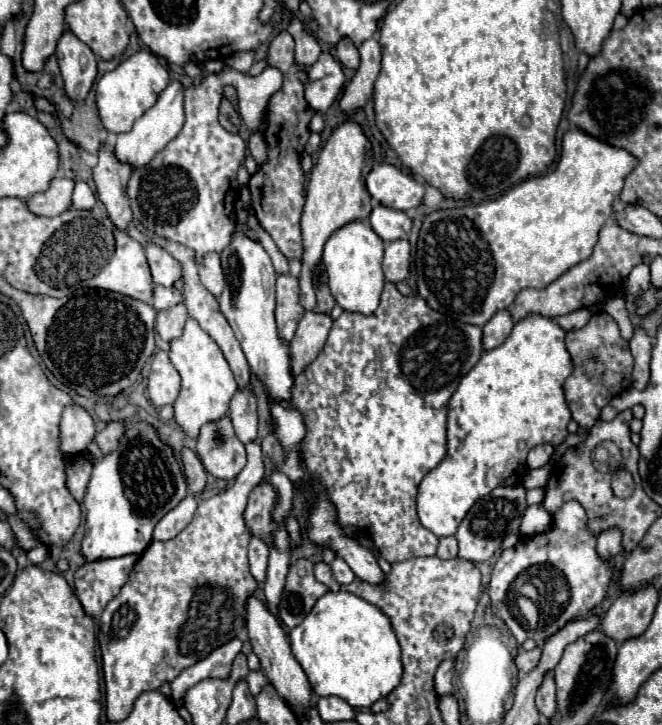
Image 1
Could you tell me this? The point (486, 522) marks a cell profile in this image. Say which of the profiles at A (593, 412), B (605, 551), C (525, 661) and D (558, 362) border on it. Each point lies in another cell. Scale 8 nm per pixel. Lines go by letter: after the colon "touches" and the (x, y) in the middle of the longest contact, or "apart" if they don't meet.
A: apart
B: apart
C: apart
D: touches (482, 497)

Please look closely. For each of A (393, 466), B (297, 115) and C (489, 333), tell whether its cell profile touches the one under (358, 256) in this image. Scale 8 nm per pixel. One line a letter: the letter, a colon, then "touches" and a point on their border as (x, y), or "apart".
A: touches (375, 308)
B: apart
C: apart

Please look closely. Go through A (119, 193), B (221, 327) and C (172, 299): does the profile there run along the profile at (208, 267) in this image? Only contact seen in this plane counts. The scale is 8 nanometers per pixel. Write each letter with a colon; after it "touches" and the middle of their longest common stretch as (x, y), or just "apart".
A: apart
B: touches (203, 284)
C: apart

